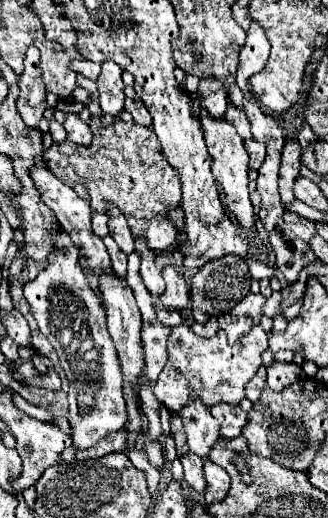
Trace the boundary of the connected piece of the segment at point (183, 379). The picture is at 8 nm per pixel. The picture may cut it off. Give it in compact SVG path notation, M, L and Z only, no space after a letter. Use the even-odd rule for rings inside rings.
M174 326L168 338L168 362L153 385L153 393L168 410L178 412L190 402L190 392L196 392L206 408L216 404L240 404L244 398L246 382L256 374L262 364L262 352L268 348L268 334L262 326L254 326L250 334L244 334L232 346L226 342L224 330L218 330L214 338L202 338L192 332L190 326Z

